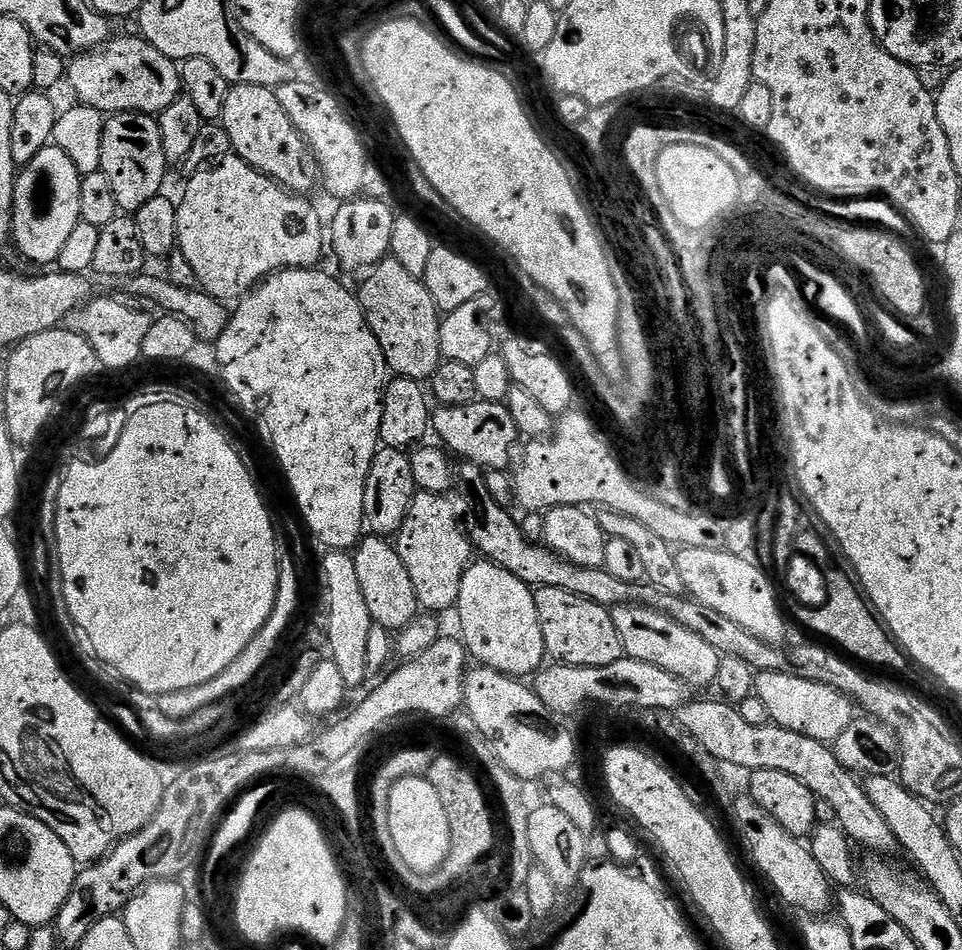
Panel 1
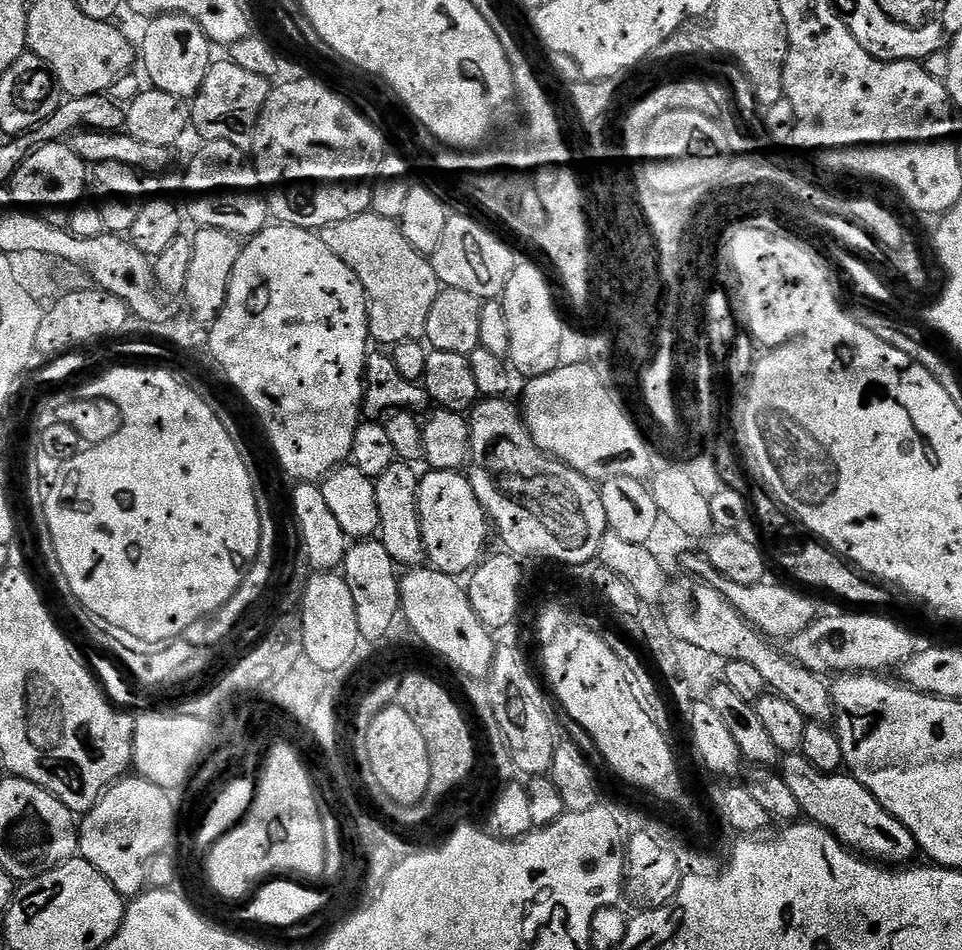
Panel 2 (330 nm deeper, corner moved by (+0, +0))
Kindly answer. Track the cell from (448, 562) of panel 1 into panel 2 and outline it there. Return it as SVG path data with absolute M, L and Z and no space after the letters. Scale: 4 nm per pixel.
M395 463L377 478L376 497L378 498L378 518L380 531L378 539L386 546L386 554L404 570L417 570L425 567L424 539L420 525L420 476L410 464Z

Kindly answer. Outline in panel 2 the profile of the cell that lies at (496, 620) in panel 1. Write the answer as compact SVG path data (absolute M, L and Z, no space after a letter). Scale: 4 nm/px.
M425 471L420 476L420 525L427 563L447 576L463 577L485 559L490 521L463 471Z

